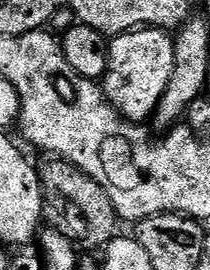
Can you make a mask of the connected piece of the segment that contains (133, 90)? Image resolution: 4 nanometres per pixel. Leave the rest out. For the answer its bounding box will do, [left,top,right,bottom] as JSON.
[101,28,175,122]

